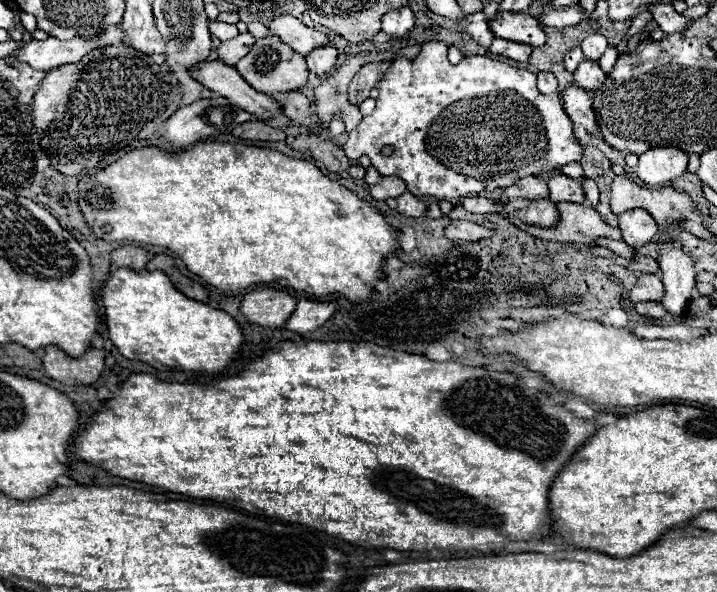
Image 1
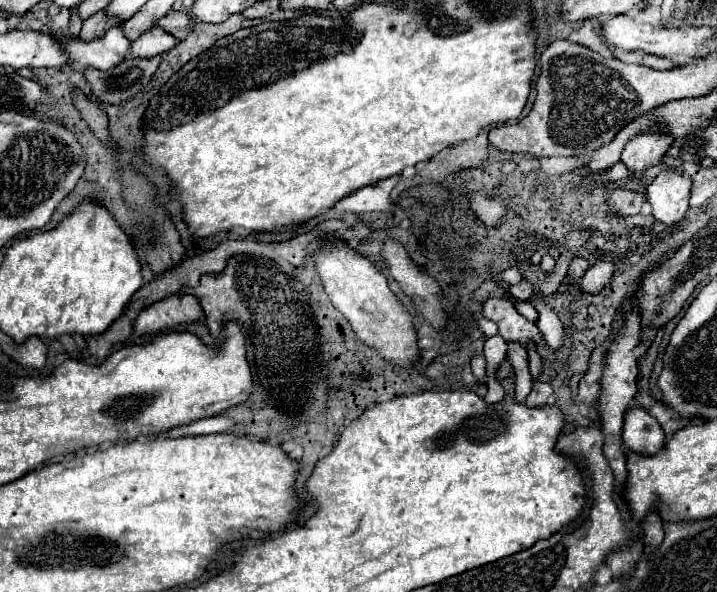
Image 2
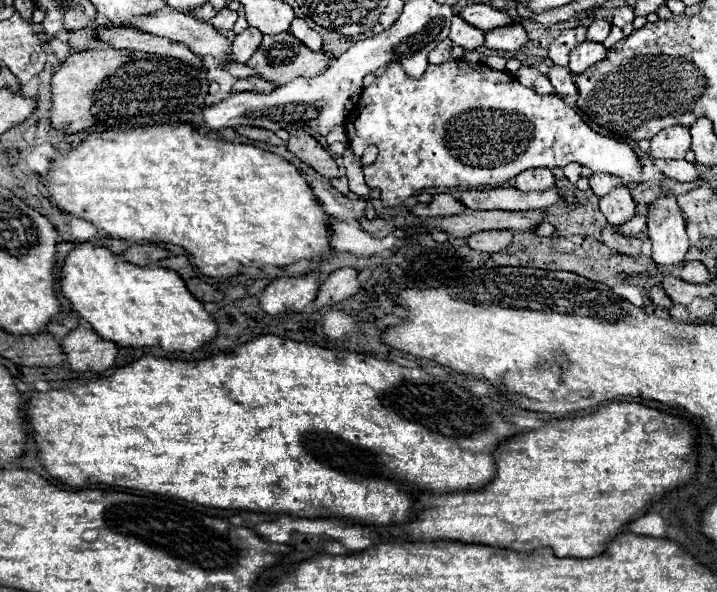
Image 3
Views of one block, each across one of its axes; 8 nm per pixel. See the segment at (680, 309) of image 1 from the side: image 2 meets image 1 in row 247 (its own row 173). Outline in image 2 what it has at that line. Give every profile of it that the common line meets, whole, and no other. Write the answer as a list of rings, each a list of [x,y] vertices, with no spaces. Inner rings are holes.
[[[666,168],[646,188],[646,198],[652,204],[656,220],[666,226],[678,224],[688,212],[690,180],[680,172]]]

